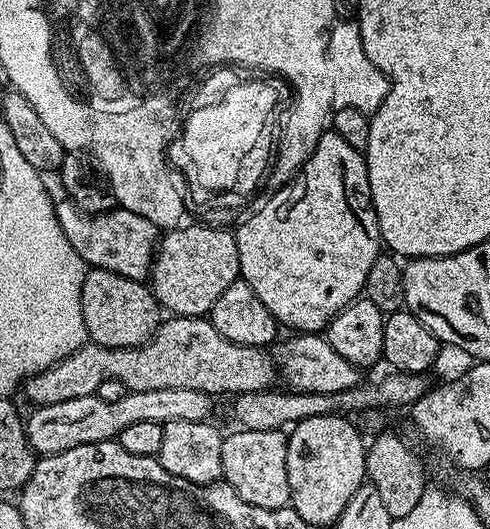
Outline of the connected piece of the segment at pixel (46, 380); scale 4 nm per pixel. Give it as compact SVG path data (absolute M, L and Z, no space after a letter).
M168 316L142 346L106 348L88 342L78 352L28 379L23 383L22 394L32 401L33 407L62 404L62 400L78 400L95 394L98 384L106 384L106 380L119 380L125 391L134 392L150 392L150 388L194 388L213 396L258 393L267 391L278 378L273 355L271 358L268 353L259 346L243 346L226 340L207 317Z

